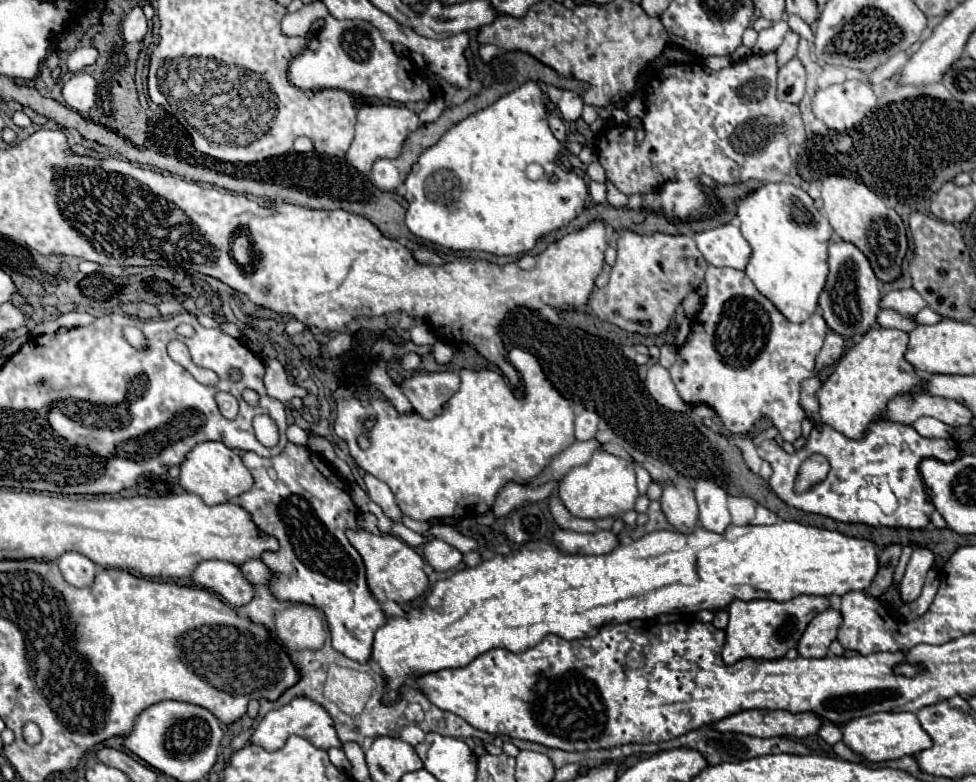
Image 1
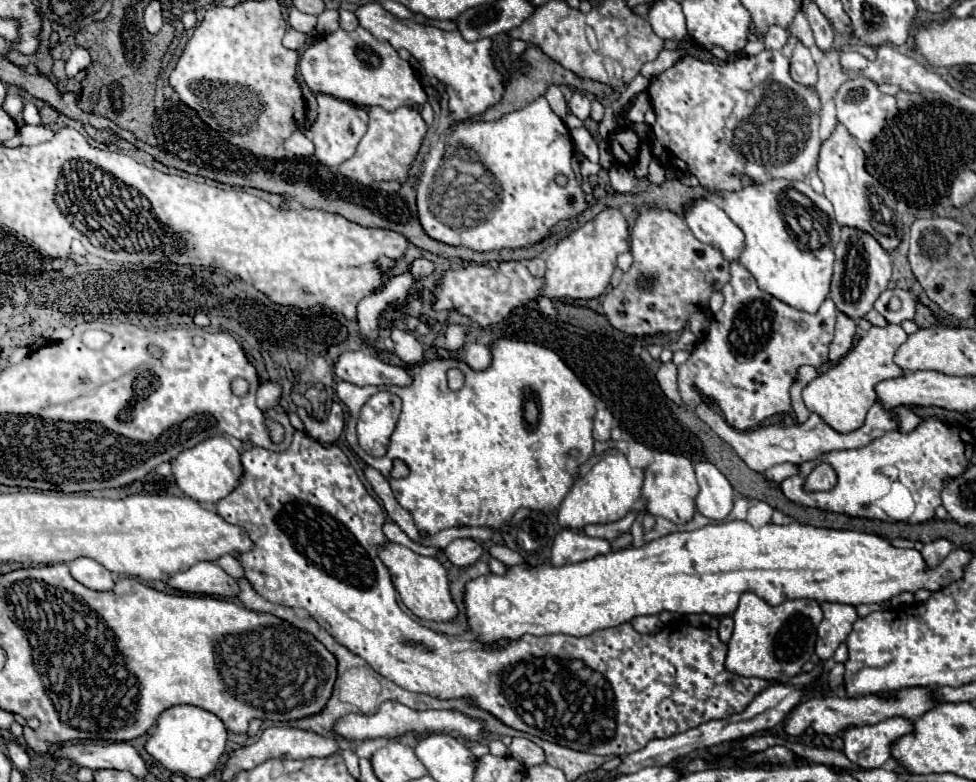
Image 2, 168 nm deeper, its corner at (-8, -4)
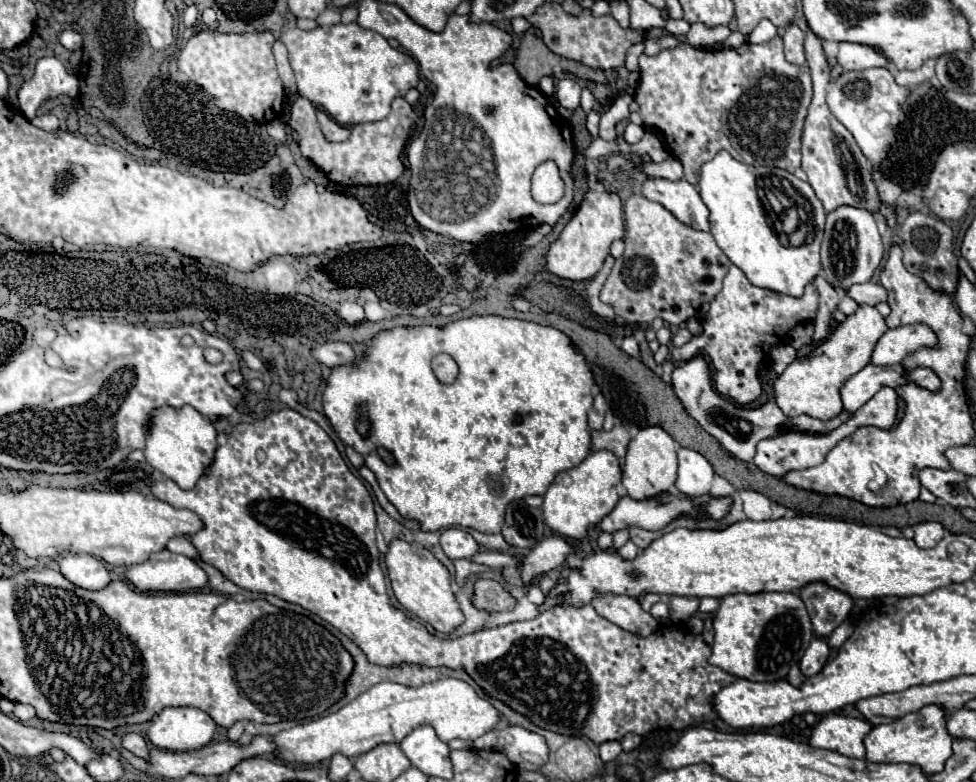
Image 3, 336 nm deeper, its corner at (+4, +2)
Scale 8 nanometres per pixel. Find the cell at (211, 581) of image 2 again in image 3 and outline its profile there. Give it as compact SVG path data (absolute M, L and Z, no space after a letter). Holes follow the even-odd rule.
M170 551L152 553L144 563L126 567L124 575L140 591L184 593L208 583L206 573L196 565L196 561Z

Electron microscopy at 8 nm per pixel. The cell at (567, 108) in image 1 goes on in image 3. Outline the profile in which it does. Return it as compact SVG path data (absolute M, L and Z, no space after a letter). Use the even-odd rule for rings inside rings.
M560 79L558 89L556 89L556 97L562 107L576 109L580 105L580 91L582 91L582 87L574 79Z

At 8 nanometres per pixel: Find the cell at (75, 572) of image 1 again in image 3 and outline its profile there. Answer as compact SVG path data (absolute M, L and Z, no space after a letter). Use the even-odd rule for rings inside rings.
M86 553L66 555L60 561L60 573L70 583L74 583L82 589L90 589L90 591L104 589L112 581L112 575L104 567L104 561L100 561L92 555L86 555Z

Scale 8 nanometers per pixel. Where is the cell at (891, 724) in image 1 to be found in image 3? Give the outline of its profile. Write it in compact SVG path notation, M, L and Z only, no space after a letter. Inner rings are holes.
M830 713L812 729L808 743L812 747L838 751L846 757L864 759L866 749L862 741L870 729L872 725L864 719Z

